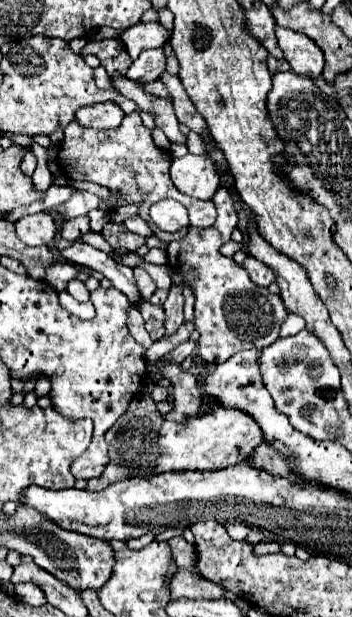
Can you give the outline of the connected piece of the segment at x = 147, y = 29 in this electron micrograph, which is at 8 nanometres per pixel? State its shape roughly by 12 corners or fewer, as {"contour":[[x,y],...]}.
{"contour":[[140,22],[122,32],[132,60],[164,46],[170,32],[160,22]]}

